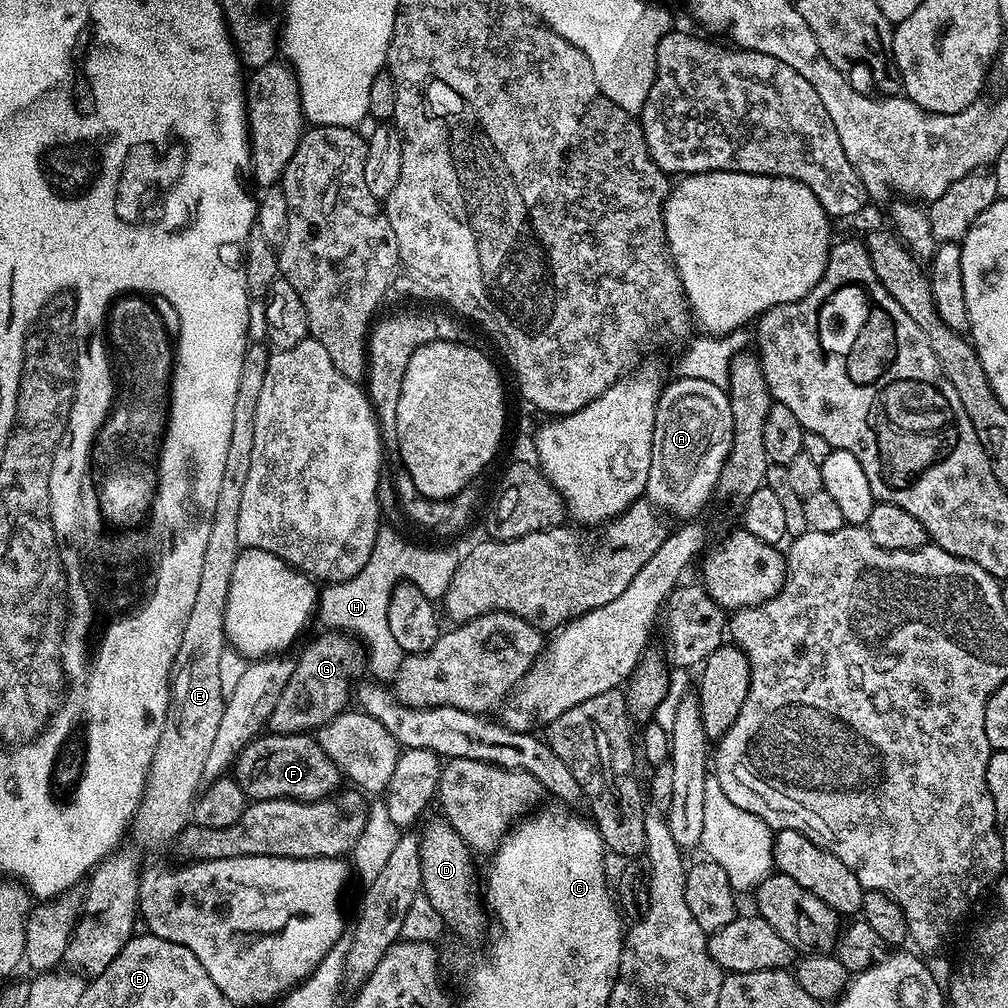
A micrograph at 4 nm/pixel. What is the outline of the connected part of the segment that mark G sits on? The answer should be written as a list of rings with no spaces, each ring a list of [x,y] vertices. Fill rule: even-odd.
[[[328,630],[323,633],[304,653],[300,661],[295,661],[290,683],[294,692],[298,694],[300,702],[308,702],[310,722],[322,722],[329,724],[336,716],[349,707],[348,695],[353,695],[352,676],[356,676],[365,667],[366,660],[356,649],[357,641],[351,635],[335,630]],[[356,643],[356,644],[355,644]]]

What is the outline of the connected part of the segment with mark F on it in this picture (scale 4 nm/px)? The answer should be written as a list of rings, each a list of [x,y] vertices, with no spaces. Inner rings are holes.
[[[261,734],[240,752],[239,768],[240,788],[249,801],[313,802],[331,797],[341,787],[342,781],[342,773],[324,753],[320,743],[308,734]]]

